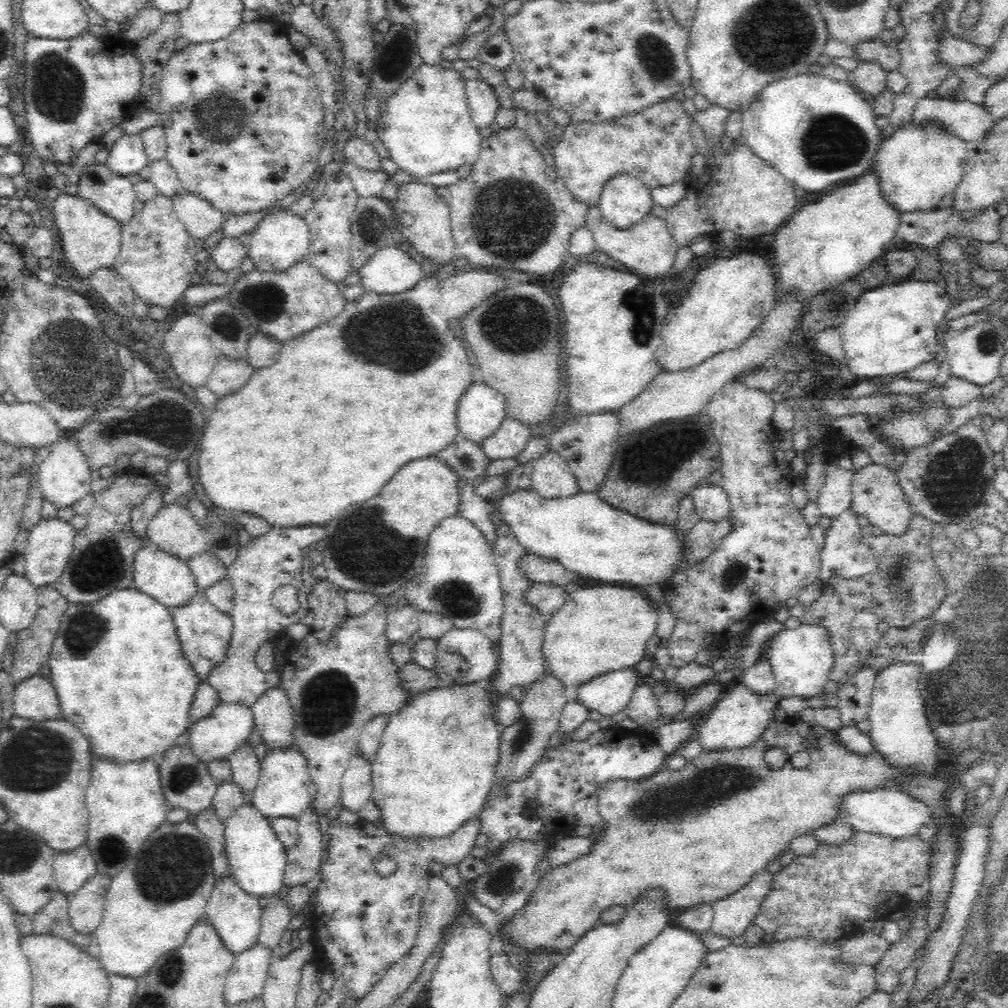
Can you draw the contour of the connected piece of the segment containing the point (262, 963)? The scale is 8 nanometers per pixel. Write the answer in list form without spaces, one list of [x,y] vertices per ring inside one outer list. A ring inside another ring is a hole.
[[[258,945],[235,958],[223,986],[222,998],[225,1006],[260,997],[268,972],[268,951]]]

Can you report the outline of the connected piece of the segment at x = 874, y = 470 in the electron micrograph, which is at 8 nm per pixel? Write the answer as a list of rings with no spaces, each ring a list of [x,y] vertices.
[[[871,460],[861,462],[858,473],[854,473],[851,482],[850,507],[859,515],[865,514],[875,526],[880,527],[886,534],[904,536],[914,527],[915,509],[907,499],[906,493],[899,485],[892,469]]]

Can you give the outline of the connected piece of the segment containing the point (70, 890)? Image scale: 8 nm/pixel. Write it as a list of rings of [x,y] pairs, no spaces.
[[[86,845],[76,848],[75,851],[58,851],[53,855],[53,877],[57,890],[68,899],[98,874],[90,849]]]

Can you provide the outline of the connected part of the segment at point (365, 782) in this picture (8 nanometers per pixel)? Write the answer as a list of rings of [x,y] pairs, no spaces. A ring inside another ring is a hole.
[[[353,754],[340,779],[338,801],[341,808],[348,812],[358,812],[363,808],[372,788],[368,776],[370,776],[370,763],[362,761],[358,755]]]

